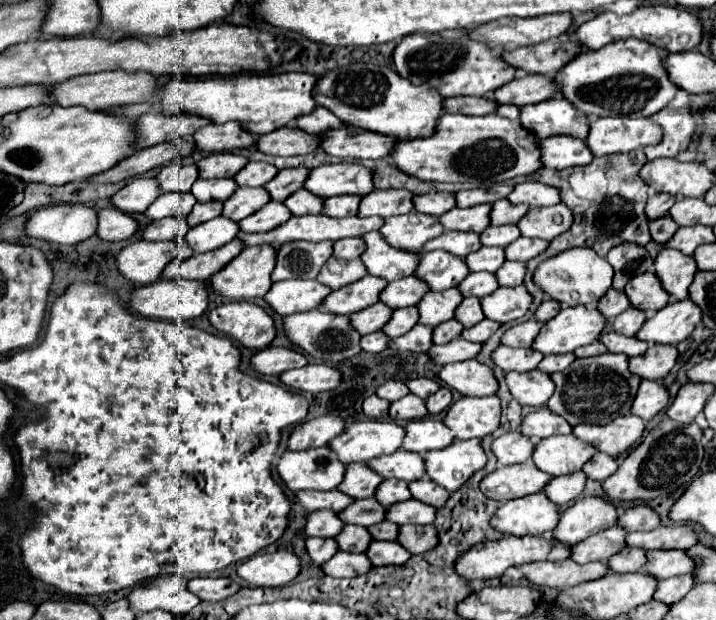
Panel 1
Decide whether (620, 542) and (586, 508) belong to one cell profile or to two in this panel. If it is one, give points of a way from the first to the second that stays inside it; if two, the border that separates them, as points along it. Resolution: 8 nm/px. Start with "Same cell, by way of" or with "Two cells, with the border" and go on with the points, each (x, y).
Two cells, with the border (572, 546), (577, 545), (577, 542), (584, 541), (585, 538), (591, 537), (593, 534), (599, 533), (601, 530), (611, 529), (612, 527), (617, 526)

